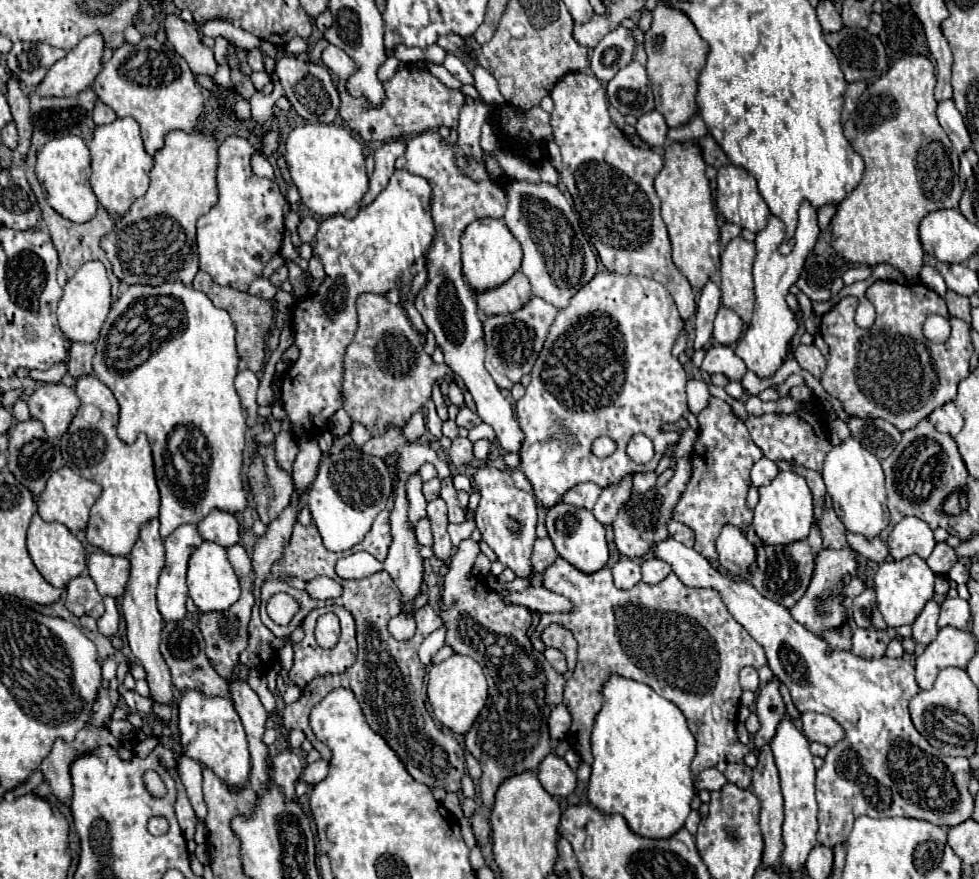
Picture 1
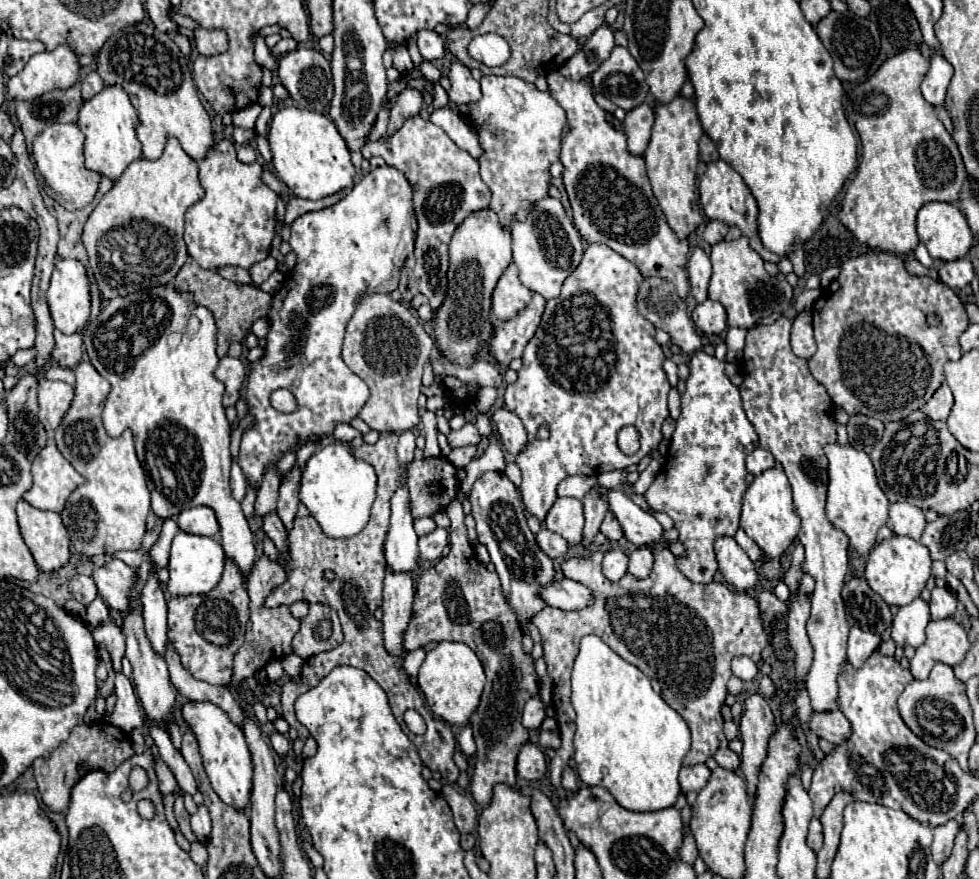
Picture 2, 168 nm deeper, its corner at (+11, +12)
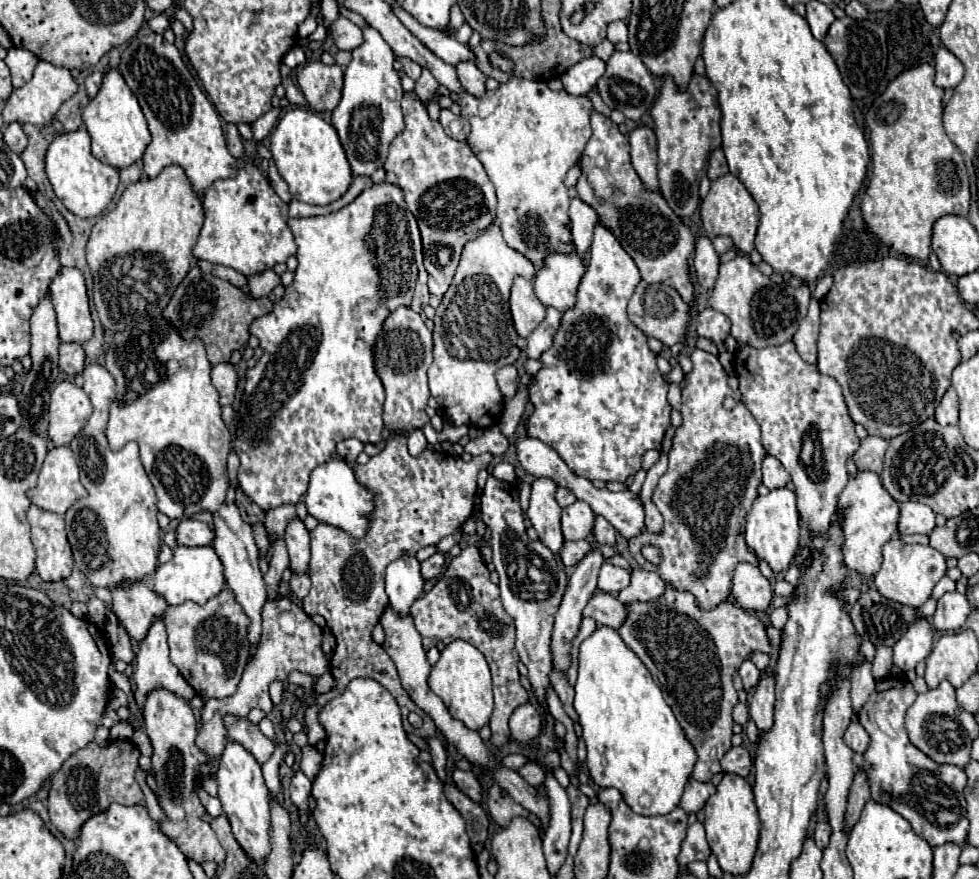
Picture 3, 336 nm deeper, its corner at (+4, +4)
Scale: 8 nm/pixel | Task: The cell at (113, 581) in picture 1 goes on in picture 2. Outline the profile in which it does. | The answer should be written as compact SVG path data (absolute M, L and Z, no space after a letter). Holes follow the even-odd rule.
M112 558L108 564L94 568L94 582L102 600L116 612L126 612L130 606L130 590L138 582L136 570L126 566L122 560Z

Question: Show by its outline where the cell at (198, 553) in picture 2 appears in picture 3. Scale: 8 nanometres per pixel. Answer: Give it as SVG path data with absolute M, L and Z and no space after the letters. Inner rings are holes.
M177 546L173 552L173 560L167 564L161 564L155 572L155 584L153 590L161 594L167 604L183 604L187 600L193 600L197 604L205 604L209 598L217 596L225 588L225 566L213 546Z

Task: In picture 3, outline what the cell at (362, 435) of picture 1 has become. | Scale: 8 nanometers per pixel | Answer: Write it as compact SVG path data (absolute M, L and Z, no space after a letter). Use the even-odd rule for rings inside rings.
M347 438L347 440L341 440L337 444L337 452L343 460L355 460L359 456L359 452L363 450L363 442L357 440L357 438Z

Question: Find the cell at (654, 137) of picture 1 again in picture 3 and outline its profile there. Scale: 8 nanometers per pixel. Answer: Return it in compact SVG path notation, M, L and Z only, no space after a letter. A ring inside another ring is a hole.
M639 126L629 134L631 162L647 190L659 190L657 184L657 136L653 128Z

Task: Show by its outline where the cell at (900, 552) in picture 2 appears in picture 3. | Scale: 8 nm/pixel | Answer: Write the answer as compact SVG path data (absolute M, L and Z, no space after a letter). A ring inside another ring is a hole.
M891 538L883 546L883 566L875 574L875 586L881 596L911 608L919 608L921 604L927 602L933 586L945 576L945 572L947 572L945 558L931 546L903 544L899 538Z

